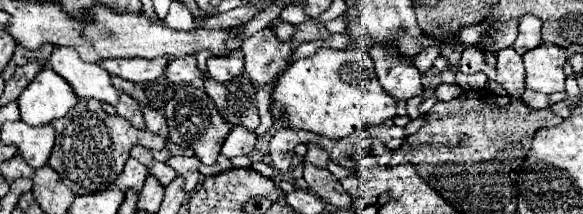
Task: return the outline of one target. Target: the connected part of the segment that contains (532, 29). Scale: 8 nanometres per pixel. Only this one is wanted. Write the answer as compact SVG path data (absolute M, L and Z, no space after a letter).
M522 16L518 22L518 36L516 42L512 44L512 48L522 56L524 52L536 48L540 44L540 28L542 28L542 20L536 16Z

